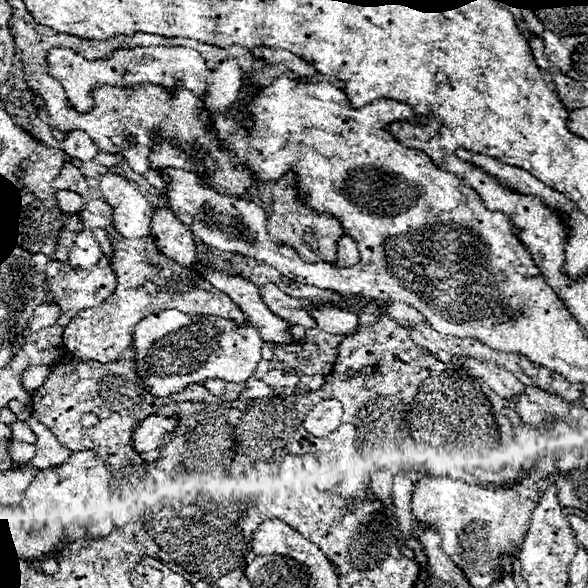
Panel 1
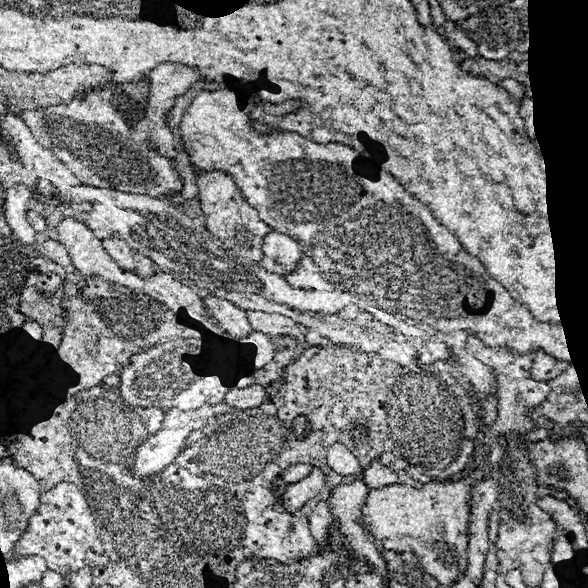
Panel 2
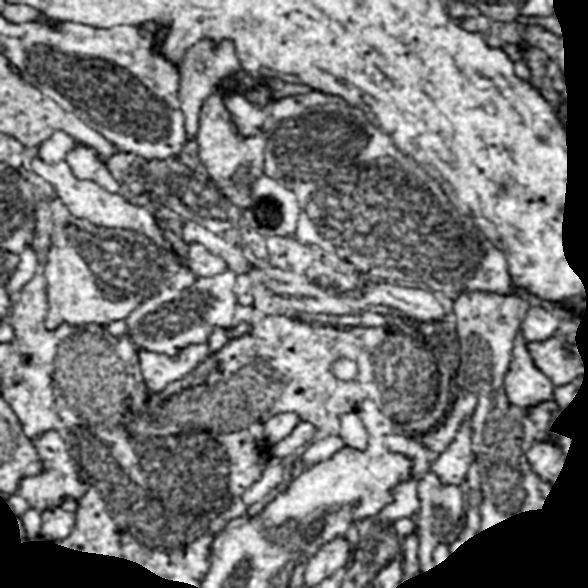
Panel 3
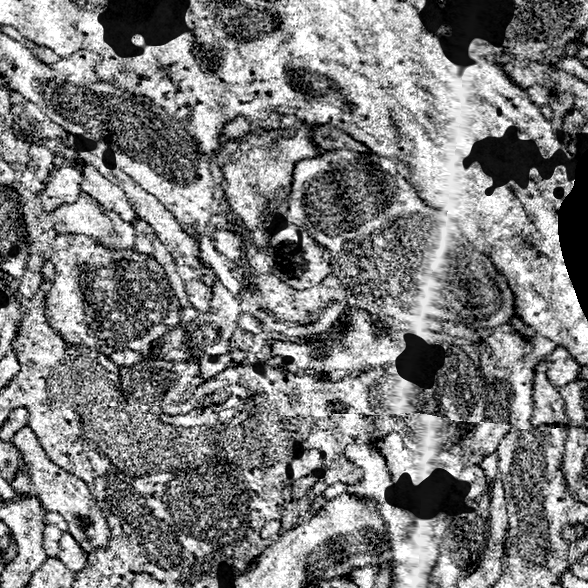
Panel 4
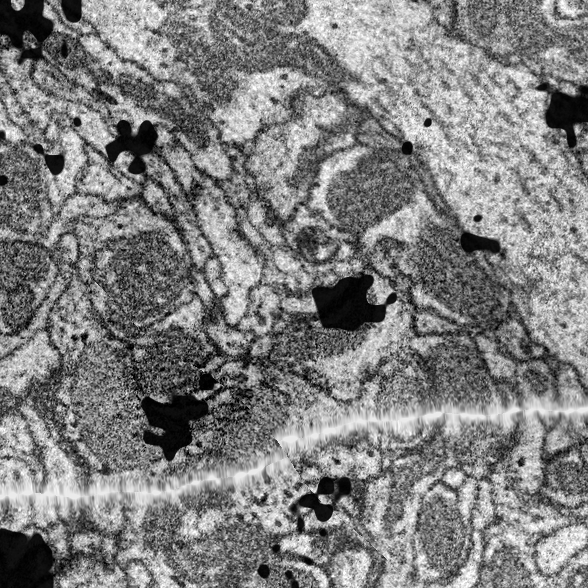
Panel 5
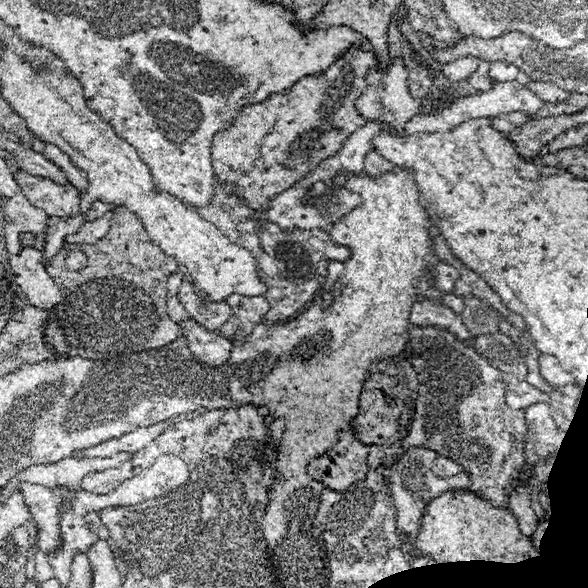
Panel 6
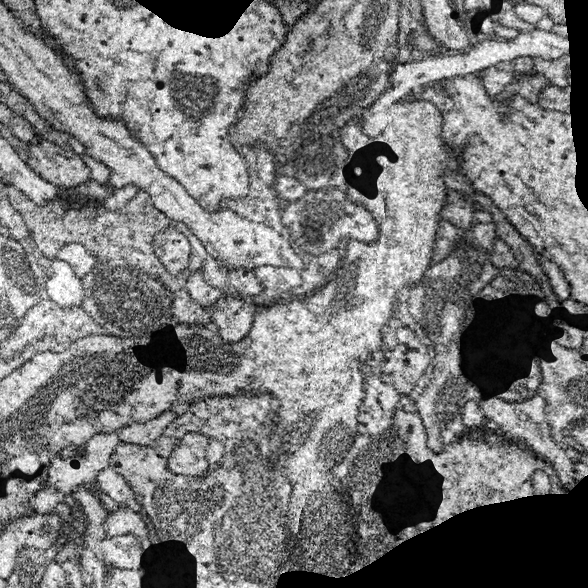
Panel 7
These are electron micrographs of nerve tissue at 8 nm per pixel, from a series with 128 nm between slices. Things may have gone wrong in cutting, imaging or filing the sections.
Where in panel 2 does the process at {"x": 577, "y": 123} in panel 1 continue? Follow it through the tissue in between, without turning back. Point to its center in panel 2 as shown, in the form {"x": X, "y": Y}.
{"x": 514, "y": 87}

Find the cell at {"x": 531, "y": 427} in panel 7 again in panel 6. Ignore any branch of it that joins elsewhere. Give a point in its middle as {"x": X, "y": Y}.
{"x": 519, "y": 500}

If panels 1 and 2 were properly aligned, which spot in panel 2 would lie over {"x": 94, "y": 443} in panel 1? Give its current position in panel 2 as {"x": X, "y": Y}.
{"x": 74, "y": 482}

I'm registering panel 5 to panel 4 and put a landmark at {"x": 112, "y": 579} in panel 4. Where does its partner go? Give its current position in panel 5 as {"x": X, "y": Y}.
{"x": 103, "y": 562}

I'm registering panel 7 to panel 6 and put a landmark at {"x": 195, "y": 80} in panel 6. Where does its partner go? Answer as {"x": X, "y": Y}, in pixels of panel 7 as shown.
{"x": 208, "y": 59}

